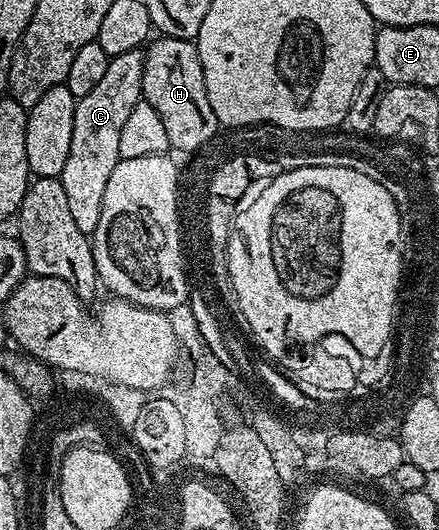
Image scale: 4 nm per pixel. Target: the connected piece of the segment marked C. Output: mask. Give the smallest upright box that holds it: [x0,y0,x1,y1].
[58,48,143,234]

